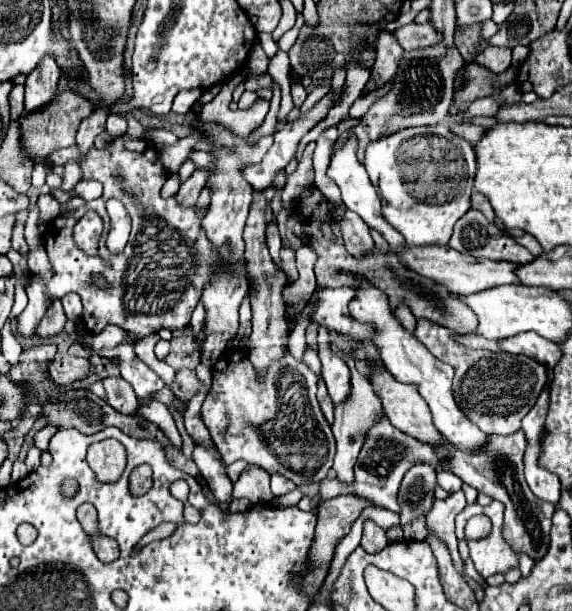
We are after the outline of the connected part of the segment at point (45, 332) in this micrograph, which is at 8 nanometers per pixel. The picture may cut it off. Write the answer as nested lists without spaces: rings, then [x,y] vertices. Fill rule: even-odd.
[[[54,300],[50,304],[50,308],[46,310],[38,330],[36,330],[36,336],[38,338],[52,338],[52,336],[58,336],[62,330],[64,330],[64,324],[66,324],[66,314],[64,314],[64,308],[60,304],[60,300]]]

